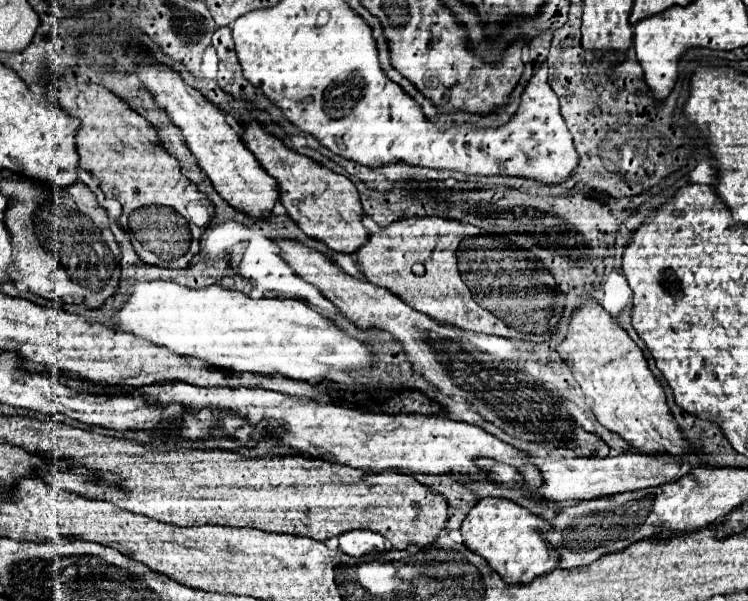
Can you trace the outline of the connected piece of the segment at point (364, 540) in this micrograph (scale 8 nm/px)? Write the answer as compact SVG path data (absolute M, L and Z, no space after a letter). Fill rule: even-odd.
M368 529L346 531L338 539L340 539L340 549L350 557L362 557L366 553L384 551L384 537L380 537L380 533L372 533Z

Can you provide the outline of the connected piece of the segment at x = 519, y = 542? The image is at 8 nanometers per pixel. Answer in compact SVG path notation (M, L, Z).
M502 497L480 499L462 523L464 545L482 555L490 563L490 567L508 583L528 583L536 575L544 575L558 567L560 555L558 549L546 541L548 531L550 525L546 523L546 519Z

